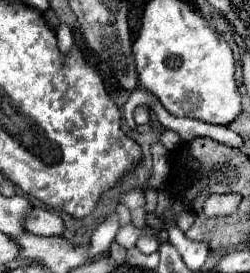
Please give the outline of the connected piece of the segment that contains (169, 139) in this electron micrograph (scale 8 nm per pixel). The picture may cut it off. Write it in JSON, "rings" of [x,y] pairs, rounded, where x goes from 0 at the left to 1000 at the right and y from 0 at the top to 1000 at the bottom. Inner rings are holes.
{"rings":[[[660,476],[660,484],[644,491],[644,527],[652,527],[676,557],[692,557],[692,549],[708,542],[708,527],[716,527],[716,491],[692,484],[692,476]]]}

